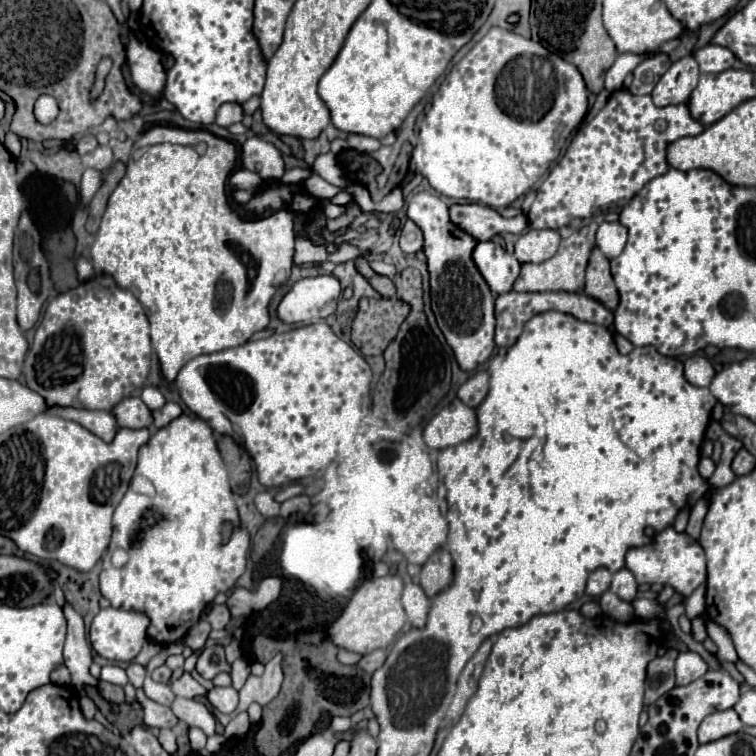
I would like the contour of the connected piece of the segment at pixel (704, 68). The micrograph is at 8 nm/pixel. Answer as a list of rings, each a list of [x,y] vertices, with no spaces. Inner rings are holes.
[[[707,44],[705,48],[699,48],[695,52],[695,60],[699,62],[701,72],[717,74],[717,72],[723,72],[723,70],[727,70],[727,68],[733,66],[735,54],[729,48],[725,48],[725,46]]]

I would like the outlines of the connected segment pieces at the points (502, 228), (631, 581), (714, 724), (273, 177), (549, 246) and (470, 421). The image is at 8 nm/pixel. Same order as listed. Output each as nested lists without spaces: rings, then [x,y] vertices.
[[[477,202],[453,204],[449,208],[449,214],[451,222],[471,234],[475,240],[491,240],[493,236],[505,232],[521,234],[527,226],[527,218],[521,214],[515,218],[503,218],[495,208],[481,206]]]
[[[621,568],[613,574],[613,582],[611,582],[611,592],[615,592],[621,600],[627,600],[631,602],[637,594],[637,582],[635,582],[635,576],[627,570],[627,568]]]
[[[723,710],[723,712],[713,712],[709,714],[701,726],[699,726],[699,744],[707,744],[719,738],[725,738],[729,734],[741,732],[743,724],[735,710]]]
[[[257,136],[249,138],[241,146],[241,164],[247,170],[257,172],[263,182],[277,182],[285,172],[285,162],[279,148]]]
[[[527,230],[519,236],[513,256],[519,264],[545,262],[557,252],[559,240],[561,236],[557,230]]]
[[[455,398],[439,414],[435,414],[431,422],[423,428],[423,440],[429,448],[441,450],[473,438],[475,432],[477,432],[475,410]]]

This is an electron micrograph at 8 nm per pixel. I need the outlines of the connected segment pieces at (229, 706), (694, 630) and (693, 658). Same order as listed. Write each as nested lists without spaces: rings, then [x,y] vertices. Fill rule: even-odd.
[[[213,686],[211,690],[207,690],[207,700],[215,710],[223,714],[231,714],[237,708],[237,690],[231,686],[227,688]]]
[[[699,614],[691,620],[691,636],[697,640],[697,642],[703,642],[707,638],[707,630],[705,630],[705,624],[707,624],[707,616],[705,614]]]
[[[681,652],[677,656],[675,674],[677,674],[677,686],[691,684],[693,680],[701,678],[709,670],[707,662],[697,652]]]

